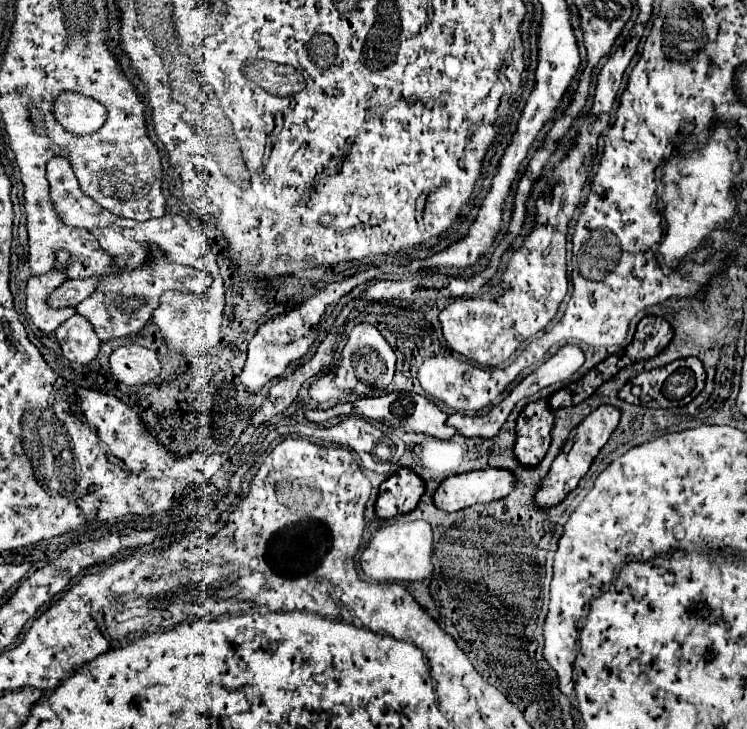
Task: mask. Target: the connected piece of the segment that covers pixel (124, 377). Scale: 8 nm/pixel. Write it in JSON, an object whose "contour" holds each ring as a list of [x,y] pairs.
{"contour":[[[122,346],[110,356],[110,368],[118,382],[140,386],[152,382],[160,374],[160,360],[154,350],[144,346]]]}

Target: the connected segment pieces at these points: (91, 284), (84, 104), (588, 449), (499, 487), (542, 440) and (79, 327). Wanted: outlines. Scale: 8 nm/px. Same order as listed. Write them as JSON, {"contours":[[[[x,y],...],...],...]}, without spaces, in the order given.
{"contours":[[[[88,278],[88,280],[68,280],[62,286],[58,286],[50,296],[48,296],[48,304],[52,304],[52,308],[66,308],[66,306],[78,306],[84,298],[88,298],[98,286],[96,278]]],[[[64,92],[56,102],[52,102],[56,120],[64,126],[64,130],[70,130],[70,134],[84,136],[100,130],[106,122],[106,108],[100,102],[94,102],[94,98],[88,98],[84,94],[76,92]]],[[[600,406],[596,408],[592,414],[588,414],[568,436],[566,446],[560,450],[560,454],[556,456],[556,460],[552,462],[552,468],[548,470],[546,478],[540,482],[540,488],[536,492],[536,508],[538,510],[548,510],[552,506],[558,506],[576,486],[578,482],[584,478],[584,474],[588,472],[592,460],[598,456],[600,448],[608,442],[610,434],[616,430],[620,420],[620,412],[612,406]]],[[[474,470],[440,482],[434,494],[434,506],[446,512],[464,510],[472,504],[500,500],[514,490],[514,476],[508,470]]],[[[548,400],[530,402],[516,418],[514,454],[522,466],[538,466],[550,446],[550,430],[554,416],[548,410]]],[[[74,314],[72,318],[68,318],[56,330],[56,338],[62,346],[64,358],[68,358],[72,362],[86,364],[100,350],[100,340],[98,340],[96,332],[92,330],[92,324],[80,314]]]]}

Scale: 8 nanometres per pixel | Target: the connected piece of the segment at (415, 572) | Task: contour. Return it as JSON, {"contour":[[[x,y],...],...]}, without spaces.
{"contour":[[[424,520],[416,522],[400,522],[382,526],[372,534],[368,540],[362,556],[360,556],[360,568],[362,572],[376,580],[376,582],[414,582],[424,580],[432,574],[432,526]]]}

